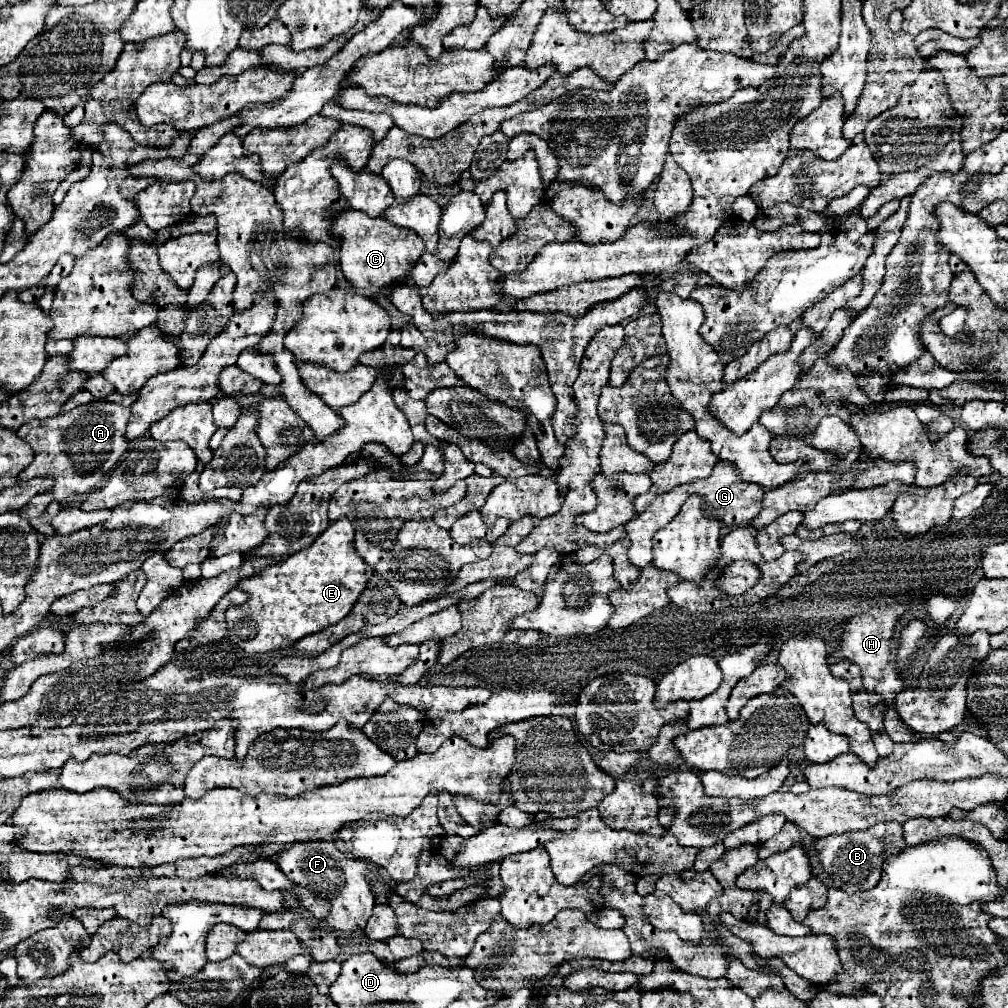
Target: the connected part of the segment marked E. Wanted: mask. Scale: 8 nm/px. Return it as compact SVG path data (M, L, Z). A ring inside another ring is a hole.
M348 518L332 522L308 548L288 556L280 564L262 570L260 576L240 582L250 600L226 610L228 638L248 654L264 654L296 644L308 634L338 624L358 602L368 586L370 568L354 550L354 528Z

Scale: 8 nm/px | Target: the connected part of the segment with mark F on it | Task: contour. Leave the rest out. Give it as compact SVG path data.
M296 842L276 858L278 868L296 884L308 888L318 898L332 902L332 910L326 918L326 924L332 930L348 932L348 934L362 934L366 928L368 918L372 916L374 896L366 882L368 864L364 860L346 858L334 842Z

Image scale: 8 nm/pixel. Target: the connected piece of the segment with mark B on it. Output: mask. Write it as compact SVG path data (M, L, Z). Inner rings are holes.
M880 822L868 830L856 830L856 832L818 838L814 840L814 848L824 872L832 878L834 886L848 894L854 894L854 892L874 888L880 882L884 860L890 854L904 850L906 844L902 838L902 826L898 822Z

